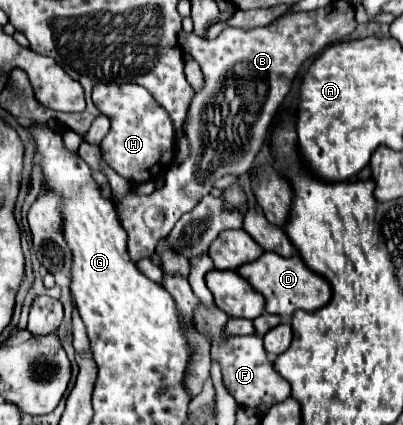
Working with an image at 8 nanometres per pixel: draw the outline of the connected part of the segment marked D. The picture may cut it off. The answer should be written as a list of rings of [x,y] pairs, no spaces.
[[[266,251],[256,261],[240,265],[238,275],[242,275],[254,287],[254,291],[258,291],[266,299],[266,311],[280,317],[290,317],[296,309],[316,311],[324,307],[332,295],[328,281],[324,281],[324,277],[320,277],[318,273],[310,271],[300,259],[300,255],[280,257],[274,251]]]

